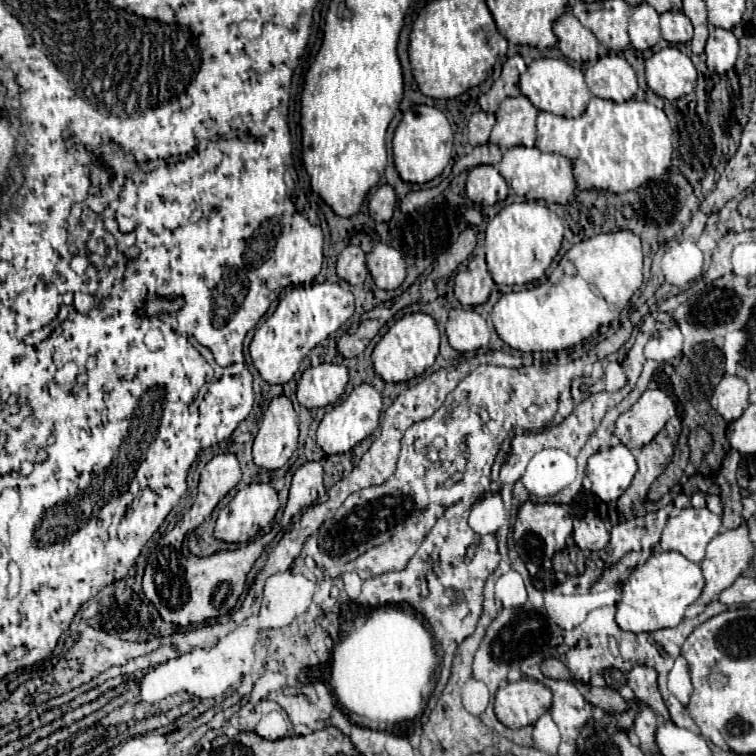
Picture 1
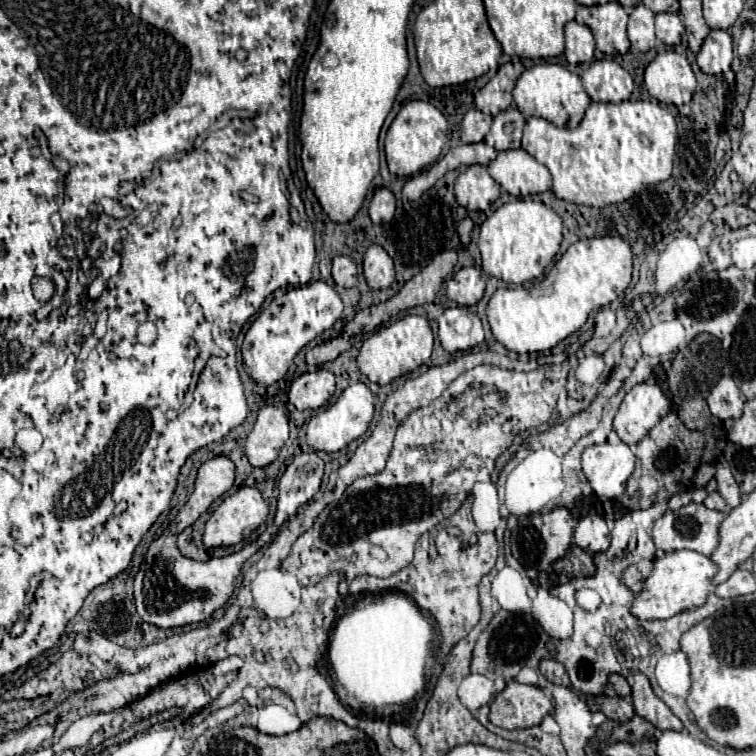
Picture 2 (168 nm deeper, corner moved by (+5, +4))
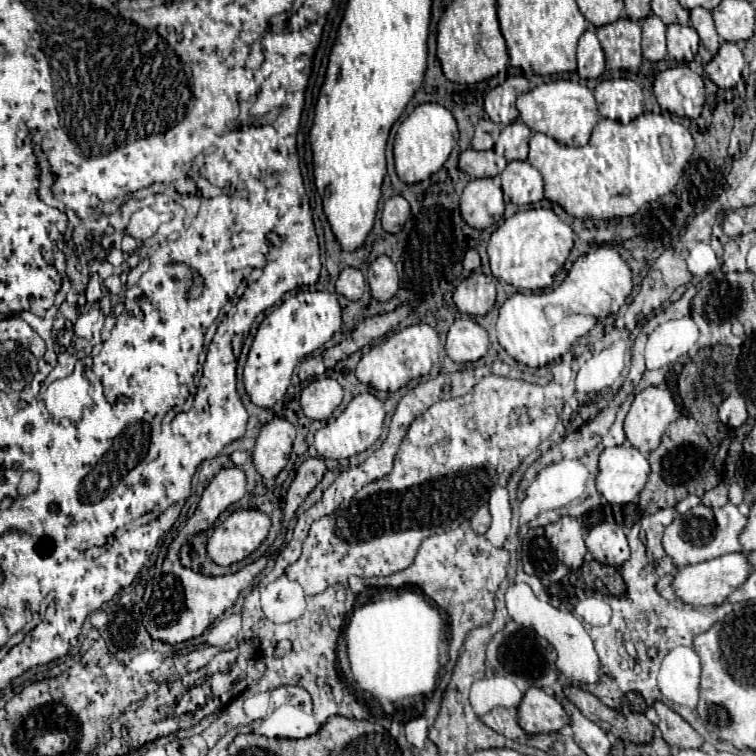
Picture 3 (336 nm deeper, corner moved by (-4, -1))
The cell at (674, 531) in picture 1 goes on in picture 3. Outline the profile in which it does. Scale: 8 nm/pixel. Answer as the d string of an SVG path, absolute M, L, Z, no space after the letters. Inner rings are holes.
M727 503L723 507L723 515L713 513L711 507L705 505L697 505L691 511L687 511L685 515L677 515L675 521L665 529L663 535L663 549L667 551L667 555L675 561L677 567L685 567L691 563L701 563L707 559L715 559L721 557L725 553L733 553L733 551L741 551L741 543L739 543L739 535L747 525L747 517L739 513L739 509L731 503Z

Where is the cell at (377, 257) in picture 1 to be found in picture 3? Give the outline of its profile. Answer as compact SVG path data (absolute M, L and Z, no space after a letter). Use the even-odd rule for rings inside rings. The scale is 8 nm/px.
M385 255L377 257L367 271L367 283L373 299L389 301L399 289L399 275L393 261Z

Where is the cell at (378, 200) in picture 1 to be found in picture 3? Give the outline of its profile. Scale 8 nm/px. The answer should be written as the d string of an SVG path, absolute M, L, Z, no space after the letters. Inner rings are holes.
M401 195L387 199L385 205L383 205L383 213L381 213L383 229L387 233L399 233L401 227L405 225L405 221L409 219L409 215L411 215L409 203Z

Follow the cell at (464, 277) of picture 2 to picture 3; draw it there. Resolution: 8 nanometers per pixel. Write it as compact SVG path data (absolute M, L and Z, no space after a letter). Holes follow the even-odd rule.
M483 273L467 277L455 289L453 301L461 313L487 315L495 305L495 279Z

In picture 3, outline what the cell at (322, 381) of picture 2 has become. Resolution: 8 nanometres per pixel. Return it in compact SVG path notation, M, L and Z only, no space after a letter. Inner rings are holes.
M315 379L301 393L301 409L309 419L329 419L341 405L343 389L335 379Z

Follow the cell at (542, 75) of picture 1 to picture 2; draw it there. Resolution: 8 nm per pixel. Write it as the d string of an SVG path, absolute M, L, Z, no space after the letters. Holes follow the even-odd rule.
M540 62L540 64L534 64L528 70L524 70L522 76L518 78L518 82L514 86L514 102L526 118L538 116L538 118L550 120L556 126L576 128L592 100L586 94L580 76L572 74L568 68L564 68L560 64Z

